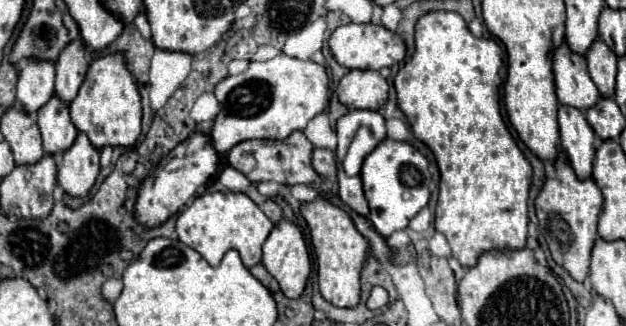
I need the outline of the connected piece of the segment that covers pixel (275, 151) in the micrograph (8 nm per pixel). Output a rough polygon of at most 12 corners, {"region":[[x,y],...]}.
{"region":[[242,141],[226,155],[252,183],[312,185],[312,143]]}

